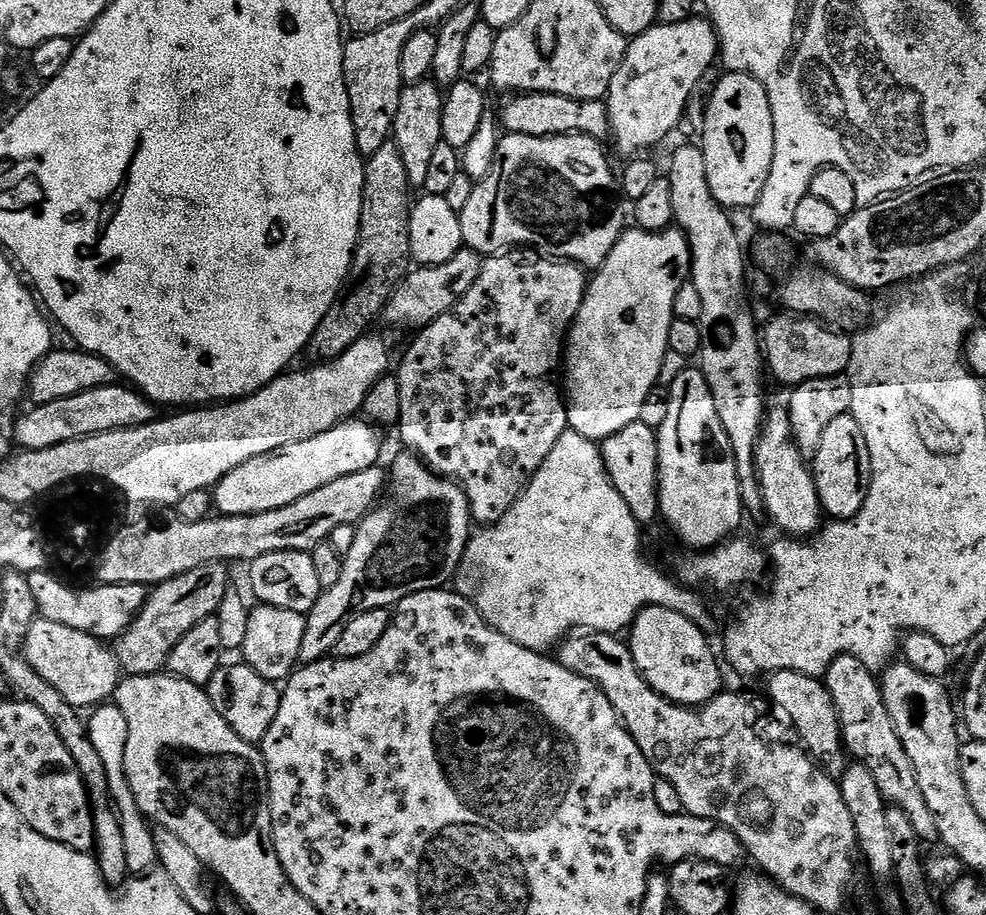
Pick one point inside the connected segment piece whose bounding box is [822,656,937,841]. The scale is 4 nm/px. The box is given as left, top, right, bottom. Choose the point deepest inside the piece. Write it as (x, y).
(869, 737)

